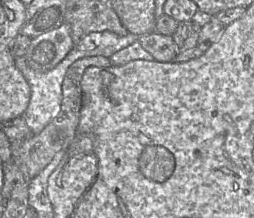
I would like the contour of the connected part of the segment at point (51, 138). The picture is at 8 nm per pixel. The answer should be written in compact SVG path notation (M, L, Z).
M104 56L85 57L75 61L67 70L62 83L62 103L57 116L37 135L23 141L20 169L31 180L39 174L58 154L65 152L76 136L82 106L82 77L89 67L106 68L111 66L110 58Z

